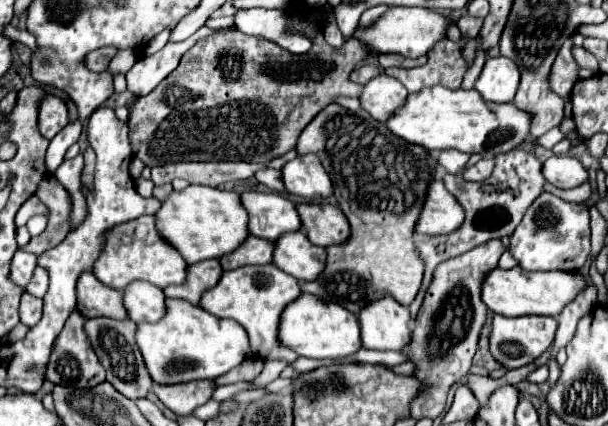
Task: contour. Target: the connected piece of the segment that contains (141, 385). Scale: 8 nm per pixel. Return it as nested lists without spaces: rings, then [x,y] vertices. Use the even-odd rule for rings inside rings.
[[[97,317],[97,319],[87,319],[85,323],[85,331],[89,335],[89,341],[97,353],[97,357],[101,359],[105,371],[107,371],[107,381],[125,397],[129,399],[143,399],[149,395],[153,379],[145,367],[143,355],[137,347],[135,341],[135,333],[137,333],[137,325],[133,321],[113,321],[109,317]]]

